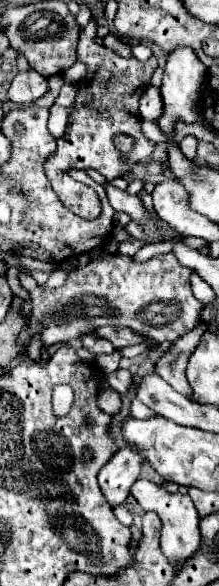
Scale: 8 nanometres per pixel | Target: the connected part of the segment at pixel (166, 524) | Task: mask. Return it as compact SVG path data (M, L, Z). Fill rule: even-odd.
M142 478L138 482L134 482L130 492L144 510L152 510L160 516L160 520L162 520L162 540L160 540L162 552L166 554L166 558L174 560L174 564L178 564L178 568L180 568L182 560L186 560L186 556L190 556L190 552L198 550L198 540L200 540L200 532L198 532L200 518L198 518L198 512L192 504L190 496L180 494L180 492L170 494L160 484L154 484L154 482L142 480Z

